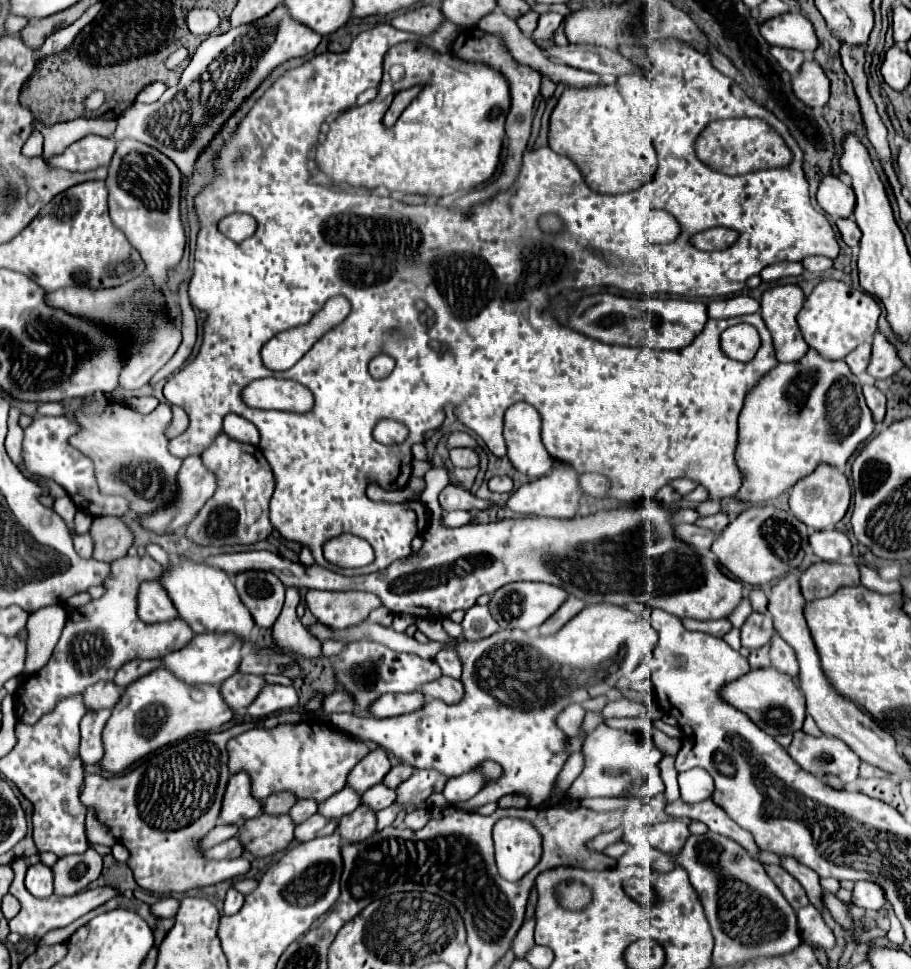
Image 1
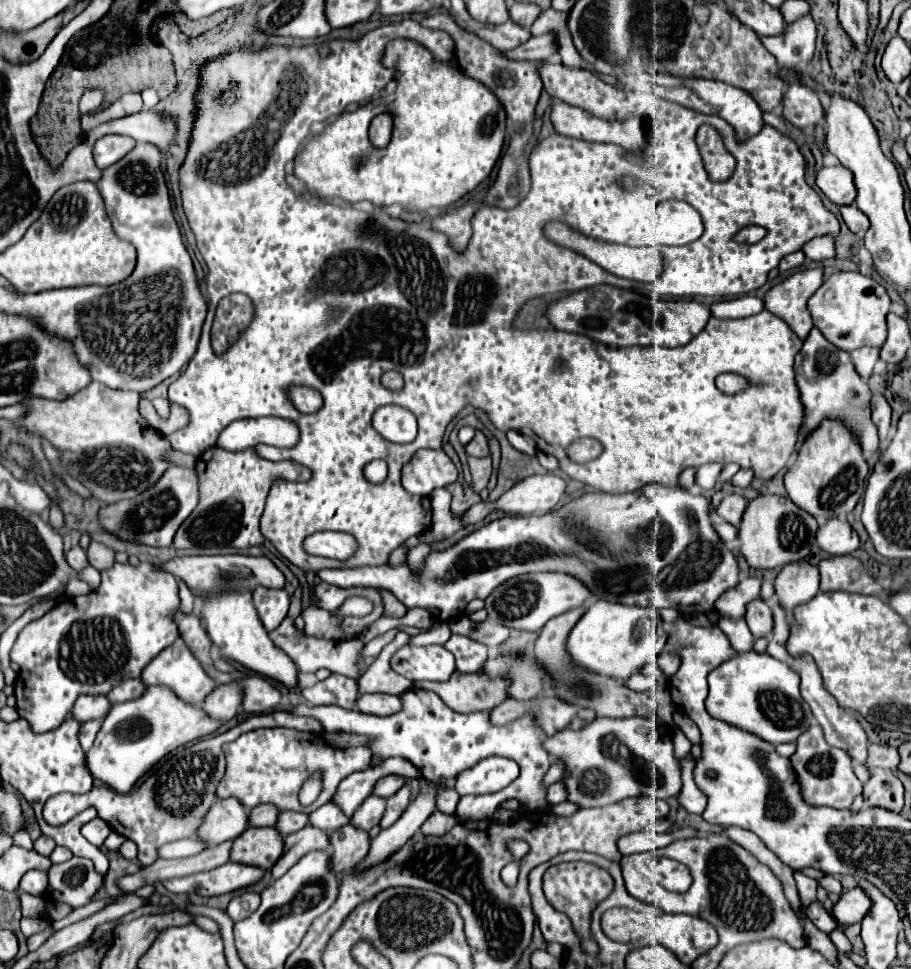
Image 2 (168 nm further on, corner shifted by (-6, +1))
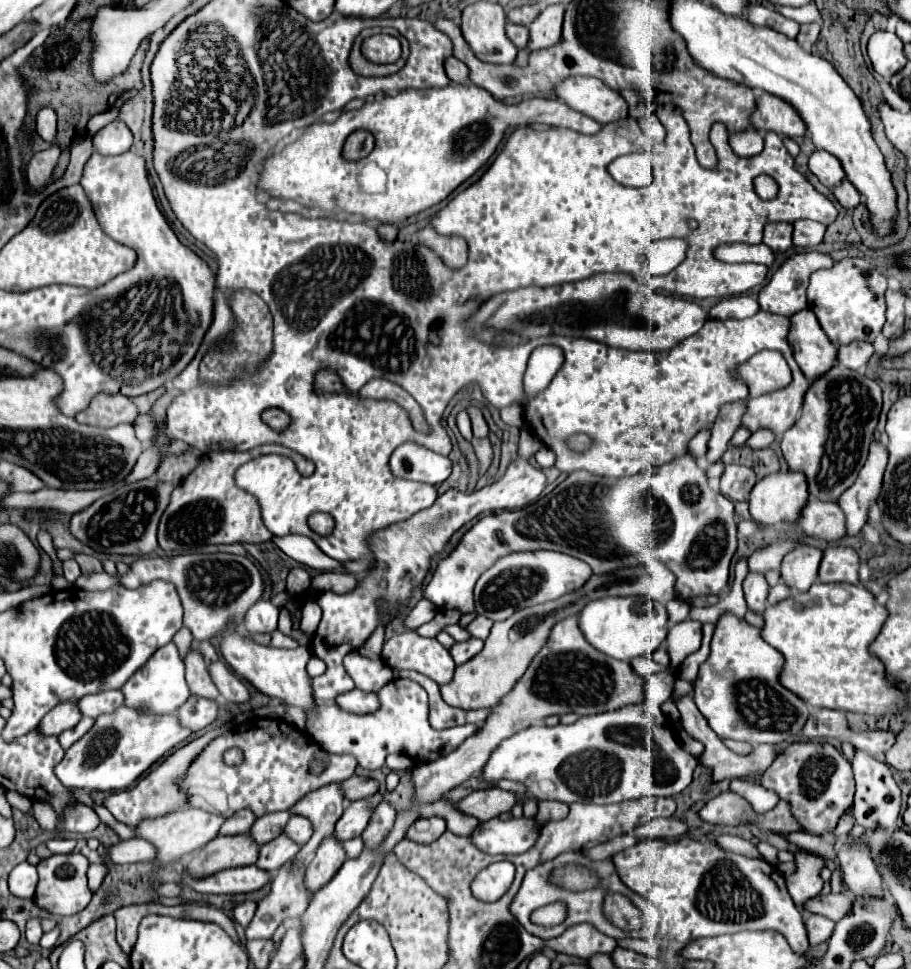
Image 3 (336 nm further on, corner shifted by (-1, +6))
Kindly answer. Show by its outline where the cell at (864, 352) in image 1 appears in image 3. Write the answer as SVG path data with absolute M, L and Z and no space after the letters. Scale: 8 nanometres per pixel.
M854 340L850 344L838 346L838 364L850 370L860 370L870 360L872 354L874 354L874 346L870 342Z

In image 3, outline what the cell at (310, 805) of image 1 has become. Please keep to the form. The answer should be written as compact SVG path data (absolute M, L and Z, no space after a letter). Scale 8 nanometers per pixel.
M272 812L272 814L266 814L262 818L256 818L256 822L252 824L252 828L248 830L250 838L254 842L258 842L258 846L274 840L276 836L282 834L286 822L288 822L290 814L288 812Z

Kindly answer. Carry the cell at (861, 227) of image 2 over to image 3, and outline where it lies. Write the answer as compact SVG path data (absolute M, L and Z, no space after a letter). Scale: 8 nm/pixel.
M846 178L846 182L840 182L832 192L834 192L836 200L838 200L844 208L854 208L854 206L860 204L860 194L858 194L858 190L854 188L854 184L852 184L848 178Z

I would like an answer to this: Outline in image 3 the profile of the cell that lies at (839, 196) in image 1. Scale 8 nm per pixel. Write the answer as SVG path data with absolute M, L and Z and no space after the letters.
M814 150L810 160L808 160L808 168L810 172L830 190L844 180L844 168L840 164L840 160L832 154L828 154L826 150Z

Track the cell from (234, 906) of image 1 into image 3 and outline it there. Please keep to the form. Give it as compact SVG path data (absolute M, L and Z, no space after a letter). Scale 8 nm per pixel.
M246 900L246 902L242 902L242 904L238 904L238 906L234 908L234 920L236 920L240 926L246 928L246 926L252 922L254 912L256 912L256 904L250 902L250 900Z

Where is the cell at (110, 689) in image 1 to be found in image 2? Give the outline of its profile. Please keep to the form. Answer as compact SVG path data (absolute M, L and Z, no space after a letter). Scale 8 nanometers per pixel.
M81 695L75 701L75 707L71 713L81 721L91 721L91 719L103 719L111 709L111 703L105 695Z

